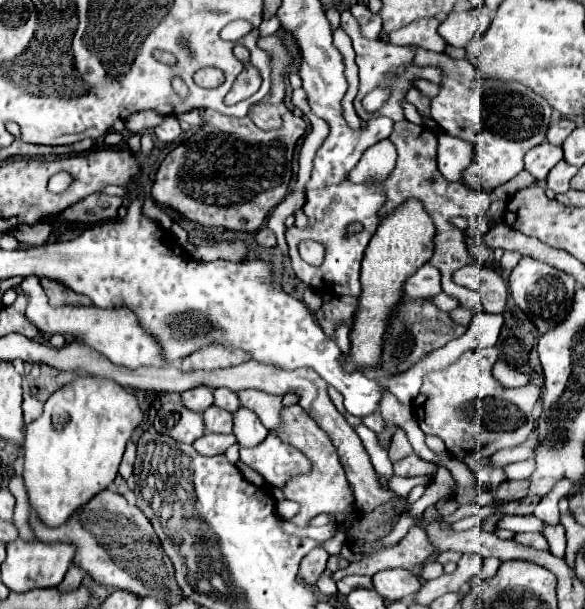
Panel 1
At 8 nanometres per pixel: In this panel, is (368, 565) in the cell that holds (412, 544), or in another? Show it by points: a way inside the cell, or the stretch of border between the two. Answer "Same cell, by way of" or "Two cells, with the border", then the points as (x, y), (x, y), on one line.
Same cell, by way of (390, 556)

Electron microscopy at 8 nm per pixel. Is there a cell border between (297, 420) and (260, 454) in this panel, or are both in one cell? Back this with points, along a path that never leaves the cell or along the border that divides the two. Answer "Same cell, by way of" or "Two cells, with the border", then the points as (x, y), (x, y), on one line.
Two cells, with the border (277, 433), (285, 443), (290, 443), (293, 447), (296, 447), (312, 463), (308, 474), (300, 474), (289, 479), (284, 484), (284, 487), (281, 488)

